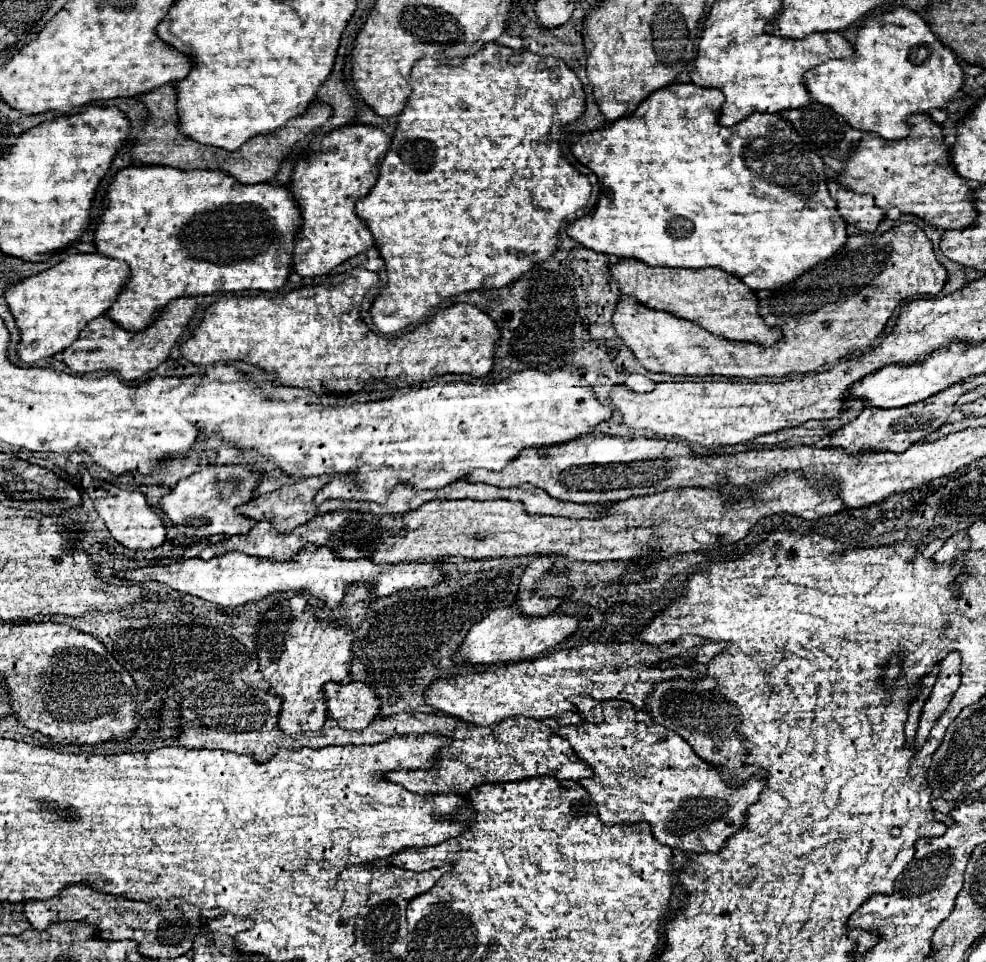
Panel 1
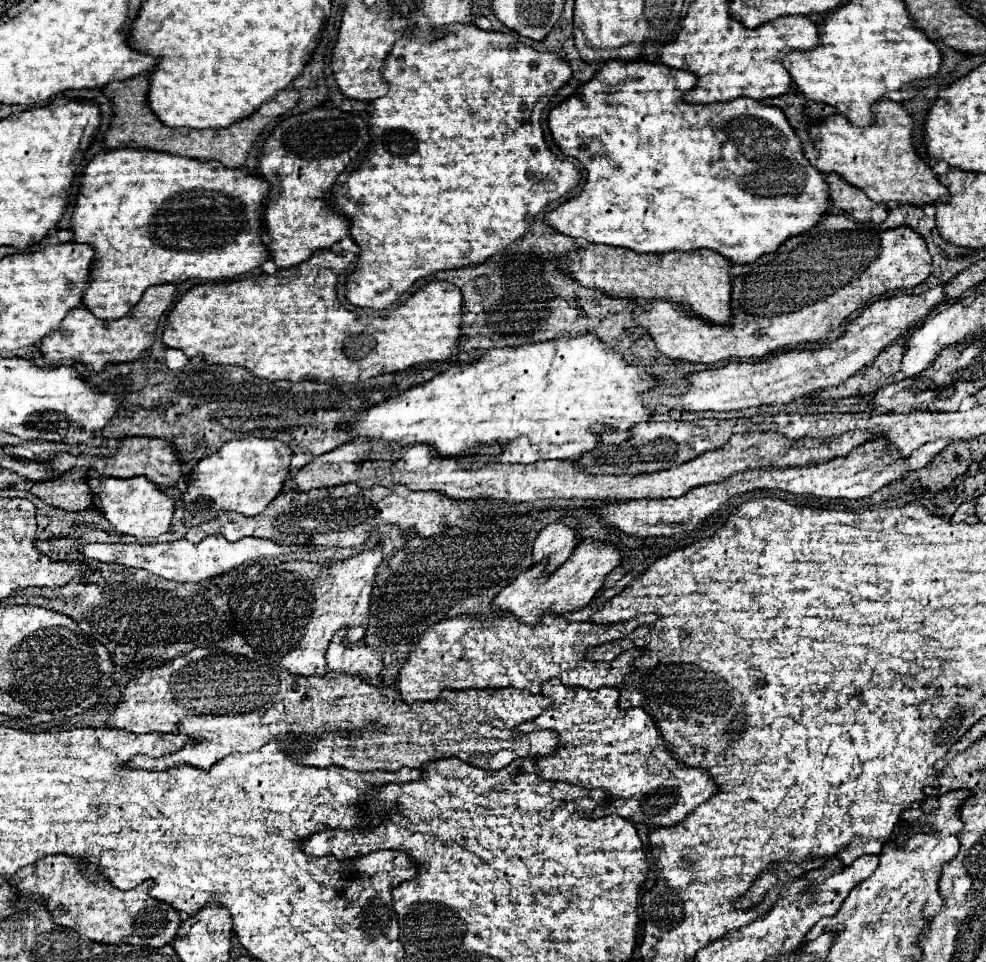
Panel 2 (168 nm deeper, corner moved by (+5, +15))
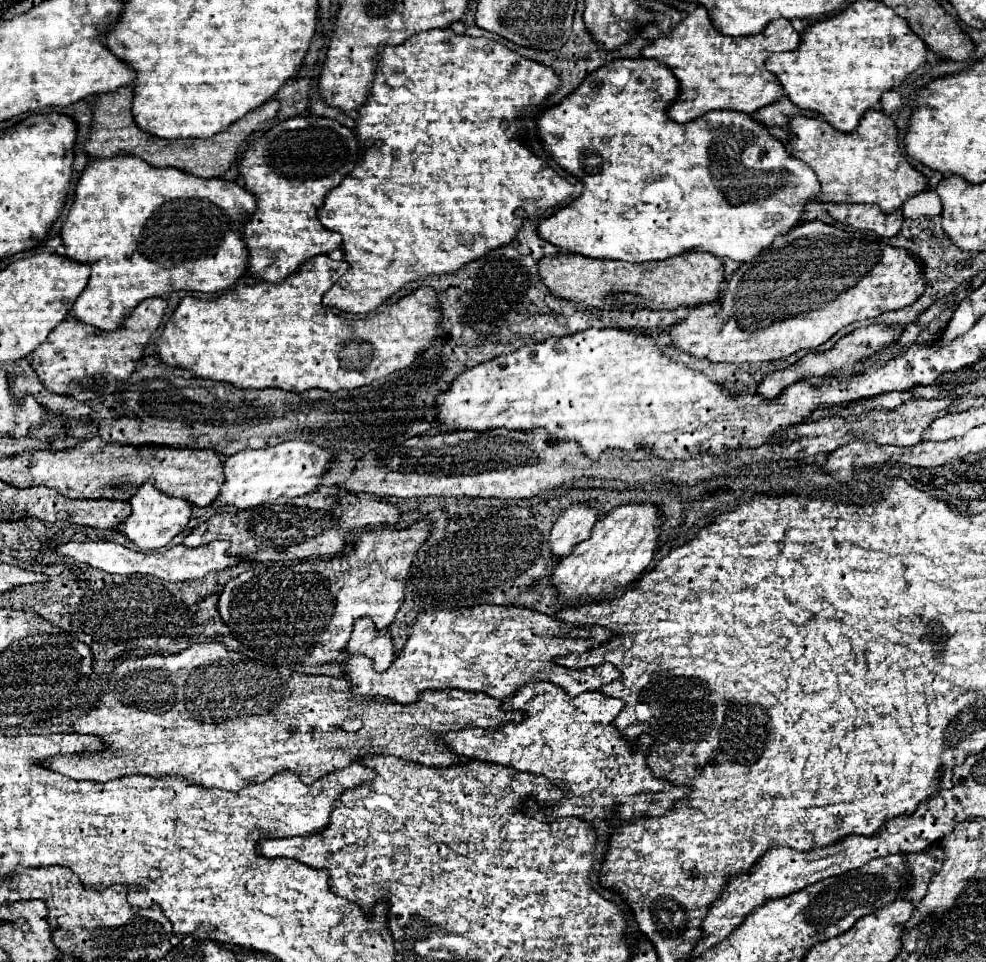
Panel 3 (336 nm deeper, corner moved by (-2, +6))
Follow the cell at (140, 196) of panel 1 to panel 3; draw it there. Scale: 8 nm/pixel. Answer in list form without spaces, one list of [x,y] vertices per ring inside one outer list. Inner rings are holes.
[[[137,156],[91,160],[77,180],[71,210],[61,226],[65,256],[91,266],[89,284],[73,302],[69,314],[75,320],[111,332],[145,298],[167,296],[175,290],[215,294],[229,288],[247,272],[249,256],[239,226],[251,218],[253,210],[255,196],[237,182],[189,176],[177,168],[155,168]]]

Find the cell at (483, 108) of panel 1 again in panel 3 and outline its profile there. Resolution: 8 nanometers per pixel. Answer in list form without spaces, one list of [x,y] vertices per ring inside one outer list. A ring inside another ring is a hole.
[[[427,30],[421,34],[415,34],[413,38],[405,40],[399,46],[387,46],[381,54],[381,60],[377,64],[377,74],[371,86],[371,96],[367,104],[359,106],[359,118],[355,120],[355,134],[359,140],[361,148],[361,162],[359,168],[353,168],[337,188],[333,188],[321,210],[317,212],[319,222],[331,230],[341,234],[341,250],[343,250],[343,260],[349,264],[349,270],[327,290],[323,302],[329,308],[337,308],[341,312],[351,312],[351,314],[367,314],[375,310],[379,304],[383,304],[393,292],[401,290],[407,282],[425,278],[425,274],[447,274],[453,270],[459,270],[467,262],[501,248],[509,244],[523,222],[531,216],[543,214],[545,210],[557,206],[565,198],[569,198],[575,190],[571,182],[567,182],[563,176],[559,176],[553,168],[547,166],[545,160],[537,158],[521,140],[519,140],[519,130],[521,130],[521,114],[529,106],[539,106],[549,92],[553,92],[561,84],[561,78],[549,68],[539,62],[527,60],[509,48],[501,46],[499,42],[487,40],[487,38],[471,38],[465,34],[455,34],[453,30]]]

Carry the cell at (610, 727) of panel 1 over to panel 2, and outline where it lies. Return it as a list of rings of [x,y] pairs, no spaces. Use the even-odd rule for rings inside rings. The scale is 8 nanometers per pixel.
[[[550,679],[542,685],[542,693],[552,701],[550,707],[526,725],[518,725],[518,729],[522,733],[538,729],[558,731],[558,751],[550,757],[536,757],[536,765],[546,779],[604,789],[616,799],[616,803],[596,809],[594,817],[614,813],[648,827],[674,827],[698,805],[718,795],[718,785],[714,785],[706,769],[688,767],[670,753],[658,733],[658,721],[650,713],[636,707],[630,711],[620,709],[620,689],[570,689],[570,685]]]

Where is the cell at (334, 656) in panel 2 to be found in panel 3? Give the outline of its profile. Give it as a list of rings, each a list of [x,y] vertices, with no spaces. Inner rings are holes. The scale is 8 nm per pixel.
[[[359,618],[353,624],[351,640],[347,644],[347,654],[365,654],[375,660],[377,670],[387,670],[393,662],[395,650],[389,632],[379,632],[371,618]]]

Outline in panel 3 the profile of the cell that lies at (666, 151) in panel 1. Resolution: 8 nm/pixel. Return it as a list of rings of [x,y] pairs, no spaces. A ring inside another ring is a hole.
[[[635,58],[635,60],[613,60],[599,70],[591,72],[575,90],[573,94],[565,96],[559,104],[547,108],[541,112],[541,118],[537,120],[537,136],[543,142],[545,152],[569,174],[579,178],[583,182],[583,192],[577,200],[573,200],[569,206],[557,210],[549,218],[541,220],[537,226],[537,234],[557,246],[559,250],[565,252],[577,252],[587,258],[609,258],[609,260],[627,260],[627,262],[649,262],[649,260],[665,260],[671,256],[679,256],[689,250],[705,250],[709,254],[715,254],[719,258],[733,258],[737,262],[749,262],[753,256],[757,256],[763,248],[767,248],[775,236],[789,232],[795,228],[801,220],[803,206],[811,202],[815,194],[819,194],[819,180],[813,174],[805,162],[791,158],[785,152],[785,146],[773,138],[767,128],[759,122],[755,122],[751,116],[743,112],[733,112],[733,110],[713,110],[693,122],[687,124],[677,124],[667,118],[665,108],[677,98],[679,94],[679,84],[673,76],[673,72],[661,62],[655,60],[645,60],[645,58]]]

